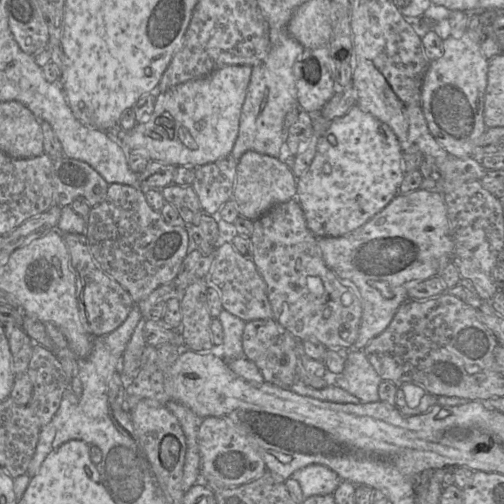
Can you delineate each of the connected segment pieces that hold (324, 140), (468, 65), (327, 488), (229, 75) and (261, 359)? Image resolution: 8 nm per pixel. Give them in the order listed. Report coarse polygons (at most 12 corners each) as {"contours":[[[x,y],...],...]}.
{"contours":[[[354,105],[297,178],[307,227],[341,237],[399,193],[393,130]],[[467,29],[443,41],[422,85],[438,143],[475,156],[489,60]],[[309,464],[290,477],[305,499],[333,494],[342,481],[322,464]],[[253,67],[161,92],[121,144],[174,166],[231,154]],[[273,318],[247,322],[244,356],[264,380],[297,380],[296,338]]]}

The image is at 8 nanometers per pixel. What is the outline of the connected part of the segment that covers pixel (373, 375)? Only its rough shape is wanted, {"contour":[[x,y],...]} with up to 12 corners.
{"contour":[[351,349],[333,383],[379,401],[382,379],[363,350]]}

